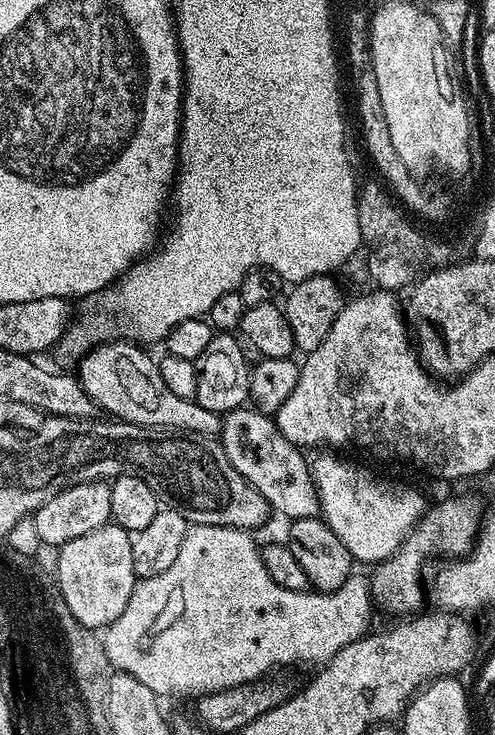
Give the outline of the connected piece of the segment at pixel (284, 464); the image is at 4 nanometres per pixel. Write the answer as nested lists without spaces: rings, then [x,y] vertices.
[[[255,406],[223,413],[218,439],[224,445],[226,458],[230,458],[234,470],[238,470],[238,474],[242,474],[242,478],[246,478],[246,482],[250,482],[250,486],[254,486],[254,490],[266,498],[273,513],[281,512],[288,516],[289,521],[321,515],[318,490],[305,453],[280,433],[269,413]]]

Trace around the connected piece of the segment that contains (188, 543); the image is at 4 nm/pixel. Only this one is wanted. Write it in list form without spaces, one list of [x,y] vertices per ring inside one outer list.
[[[191,525],[178,558],[160,574],[137,579],[126,610],[103,629],[102,644],[104,640],[104,652],[113,664],[111,667],[129,672],[157,694],[207,694],[235,684],[251,684],[268,674],[275,664],[323,665],[340,648],[369,631],[374,601],[365,577],[363,580],[359,574],[353,574],[333,592],[286,590],[266,570],[252,536],[251,531],[243,528]]]

